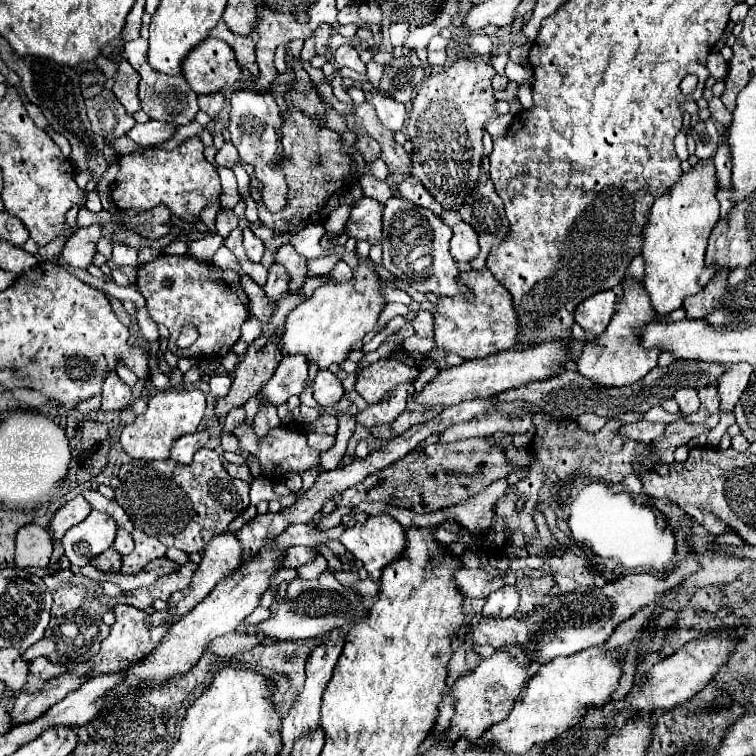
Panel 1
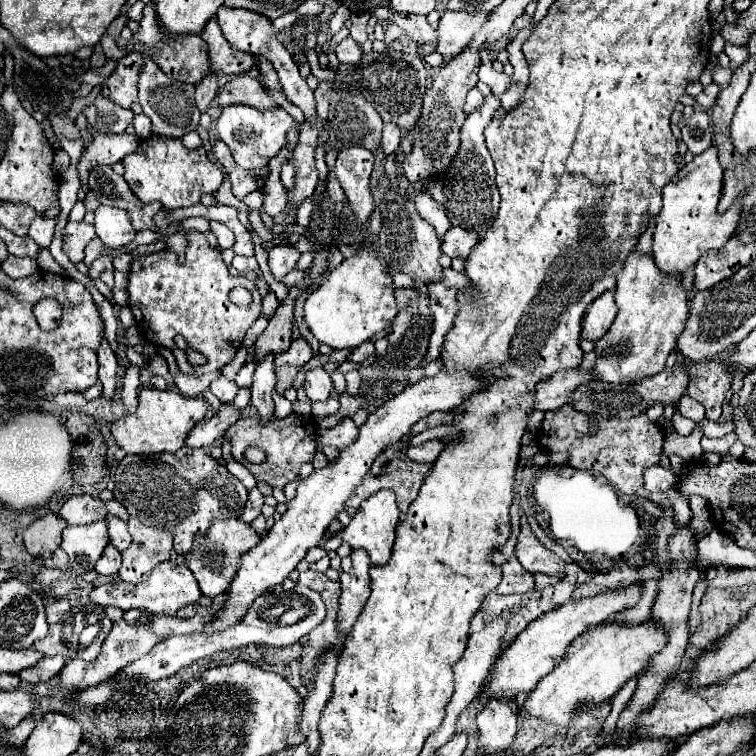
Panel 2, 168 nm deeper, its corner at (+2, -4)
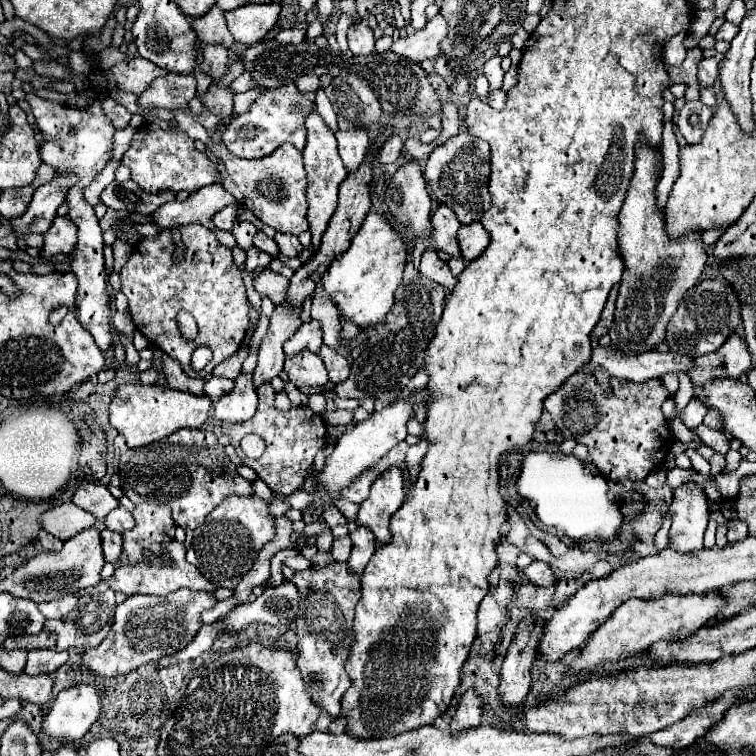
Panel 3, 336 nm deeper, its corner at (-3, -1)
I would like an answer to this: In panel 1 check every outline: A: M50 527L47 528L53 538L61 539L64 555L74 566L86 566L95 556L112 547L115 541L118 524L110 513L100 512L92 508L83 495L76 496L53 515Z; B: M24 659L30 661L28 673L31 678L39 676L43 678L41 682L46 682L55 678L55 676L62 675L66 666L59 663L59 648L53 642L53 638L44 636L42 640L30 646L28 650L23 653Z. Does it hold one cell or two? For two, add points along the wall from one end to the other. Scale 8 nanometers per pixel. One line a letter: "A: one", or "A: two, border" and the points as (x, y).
A: two, border (93, 509), (82, 520), (73, 525), (61, 539)
B: two, border (30, 661), (35, 657), (44, 655), (58, 662)

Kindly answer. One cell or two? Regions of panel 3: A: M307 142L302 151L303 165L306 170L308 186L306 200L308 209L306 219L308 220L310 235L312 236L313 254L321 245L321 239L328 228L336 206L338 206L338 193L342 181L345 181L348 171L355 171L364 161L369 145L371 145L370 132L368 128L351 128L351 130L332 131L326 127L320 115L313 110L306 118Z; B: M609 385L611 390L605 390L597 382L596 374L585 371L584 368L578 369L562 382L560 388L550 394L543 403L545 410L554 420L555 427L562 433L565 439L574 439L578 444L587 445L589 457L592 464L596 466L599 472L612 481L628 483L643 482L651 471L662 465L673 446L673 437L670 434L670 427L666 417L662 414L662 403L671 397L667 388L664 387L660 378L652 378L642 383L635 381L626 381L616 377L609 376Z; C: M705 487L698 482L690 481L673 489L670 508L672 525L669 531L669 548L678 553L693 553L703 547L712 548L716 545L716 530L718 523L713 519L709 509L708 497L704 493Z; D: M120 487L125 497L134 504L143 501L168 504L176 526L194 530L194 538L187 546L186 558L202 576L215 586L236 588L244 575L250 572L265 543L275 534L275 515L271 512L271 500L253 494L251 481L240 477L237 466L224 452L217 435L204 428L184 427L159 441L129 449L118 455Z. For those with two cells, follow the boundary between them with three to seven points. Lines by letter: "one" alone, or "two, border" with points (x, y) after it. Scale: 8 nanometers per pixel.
A: two, border (333, 133), (338, 155), (342, 164), (348, 170)
B: one
C: two, border (711, 516), (707, 519), (706, 527), (703, 531), (703, 546)
D: two, border (253, 495), (227, 496), (194, 530)

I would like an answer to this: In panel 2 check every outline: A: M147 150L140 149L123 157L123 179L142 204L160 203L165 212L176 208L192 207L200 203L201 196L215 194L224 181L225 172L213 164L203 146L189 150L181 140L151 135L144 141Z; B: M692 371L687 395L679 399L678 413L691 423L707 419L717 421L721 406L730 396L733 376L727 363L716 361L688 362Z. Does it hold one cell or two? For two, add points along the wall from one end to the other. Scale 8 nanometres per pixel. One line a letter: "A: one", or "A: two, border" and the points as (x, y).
A: one
B: two, border (687, 395), (694, 398), (704, 408), (705, 418)

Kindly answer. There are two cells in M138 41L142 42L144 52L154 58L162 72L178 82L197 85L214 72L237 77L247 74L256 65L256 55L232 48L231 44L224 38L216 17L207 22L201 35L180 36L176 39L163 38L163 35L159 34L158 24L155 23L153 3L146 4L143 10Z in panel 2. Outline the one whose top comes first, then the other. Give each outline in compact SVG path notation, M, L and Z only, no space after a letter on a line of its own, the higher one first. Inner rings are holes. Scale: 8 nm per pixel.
M153 3L146 4L143 10L143 16L140 20L140 29L138 41L144 45L144 52L154 58L155 63L159 65L162 72L173 80L197 85L206 76L214 74L212 68L209 47L200 35L180 36L176 39L166 39L159 34L158 24L155 23Z
M216 17L207 22L200 36L209 47L214 72L237 77L247 74L256 65L256 55L232 48L224 38Z

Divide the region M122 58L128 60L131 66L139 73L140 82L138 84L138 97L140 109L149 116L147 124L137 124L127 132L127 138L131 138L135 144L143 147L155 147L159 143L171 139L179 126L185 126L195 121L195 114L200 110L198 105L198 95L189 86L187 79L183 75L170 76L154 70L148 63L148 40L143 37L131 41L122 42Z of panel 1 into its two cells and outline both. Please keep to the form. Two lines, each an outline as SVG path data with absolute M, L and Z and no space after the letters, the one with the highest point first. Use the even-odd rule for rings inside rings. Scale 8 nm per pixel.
M143 37L131 41L122 42L122 58L128 60L131 66L139 73L140 82L138 84L138 97L140 100L140 109L149 116L150 120L157 120L163 125L185 126L195 121L195 114L200 110L198 105L198 95L189 86L187 79L183 75L170 76L165 73L154 70L148 63L148 40Z
M149 120L147 124L137 124L127 132L127 138L131 138L135 144L143 147L155 147L159 143L171 139L176 132L173 125L162 124L157 120Z

